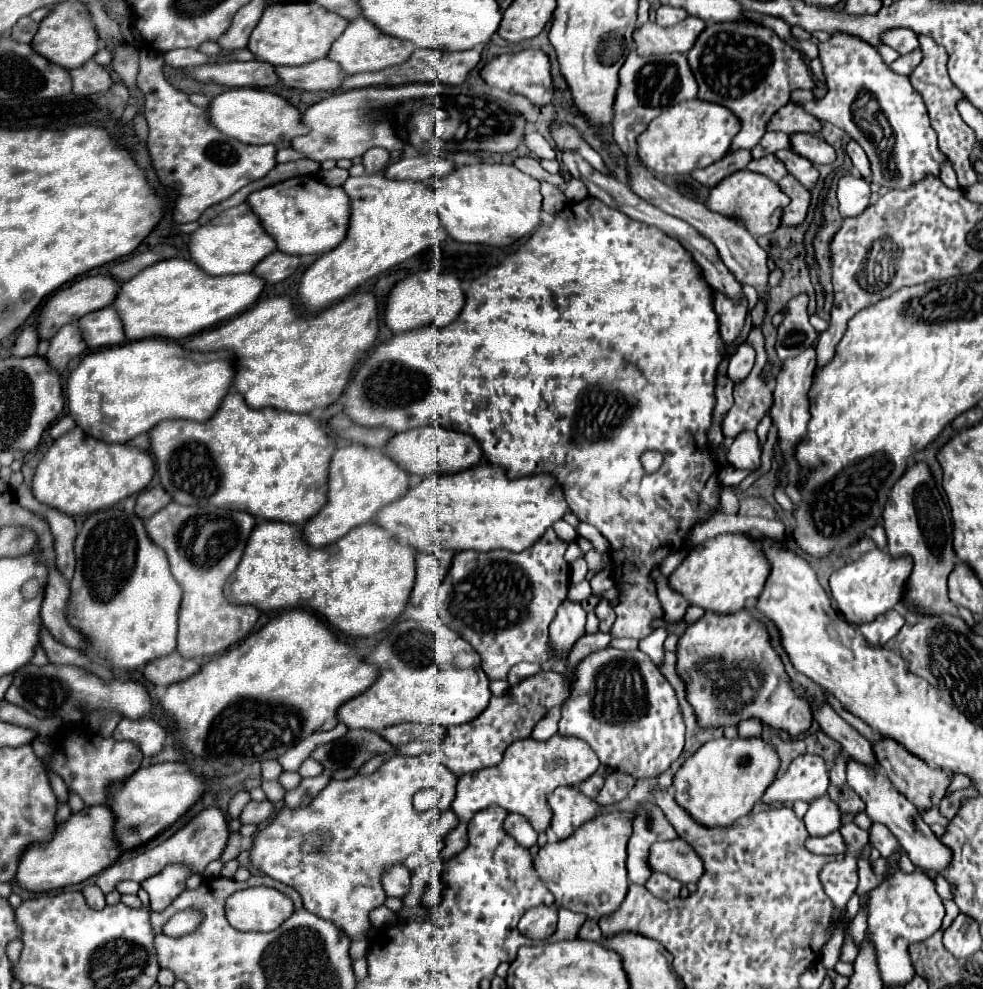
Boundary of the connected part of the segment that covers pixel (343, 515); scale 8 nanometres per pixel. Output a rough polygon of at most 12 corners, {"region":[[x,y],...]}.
{"region":[[380,449],[334,451],[328,503],[302,529],[326,547],[408,491]]}

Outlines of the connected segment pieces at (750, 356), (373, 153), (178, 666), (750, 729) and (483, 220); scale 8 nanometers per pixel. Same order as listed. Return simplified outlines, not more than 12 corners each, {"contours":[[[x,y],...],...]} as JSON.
{"contours":[[[742,343],[732,355],[728,377],[734,385],[750,375],[756,351]],[[372,147],[362,157],[366,173],[382,173],[390,153]],[[178,651],[144,667],[144,679],[168,687],[198,673]],[[742,721],[738,725],[740,737],[760,737],[760,721]],[[504,163],[426,181],[447,238],[510,245],[542,215],[540,183]]]}

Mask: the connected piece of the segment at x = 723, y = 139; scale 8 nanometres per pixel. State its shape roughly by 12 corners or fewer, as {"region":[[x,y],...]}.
{"region":[[682,101],[638,137],[638,157],[662,175],[722,159],[738,117]]}

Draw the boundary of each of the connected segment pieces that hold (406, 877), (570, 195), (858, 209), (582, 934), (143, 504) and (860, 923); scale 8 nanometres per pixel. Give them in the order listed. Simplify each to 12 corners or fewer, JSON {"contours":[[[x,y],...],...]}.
{"contours":[[[394,865],[382,877],[390,897],[410,891],[410,871]],[[570,181],[564,195],[570,203],[588,197],[586,187],[580,181]],[[856,173],[838,181],[842,219],[860,215],[870,201],[870,183]],[[590,919],[578,931],[578,939],[598,941],[602,933]],[[160,485],[138,495],[134,513],[142,521],[170,503]],[[866,915],[850,923],[850,937],[860,949],[866,937]]]}

